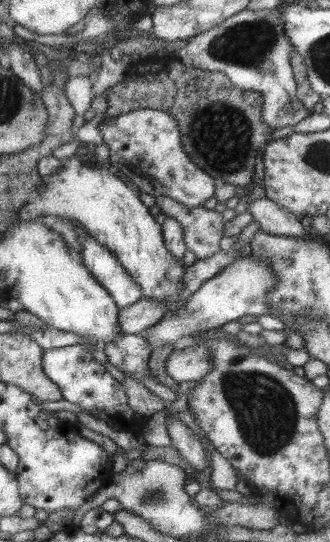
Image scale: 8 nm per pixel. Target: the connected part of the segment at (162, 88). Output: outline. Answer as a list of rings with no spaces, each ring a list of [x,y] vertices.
[[[169,61],[165,65],[159,63],[137,63],[137,75],[131,75],[131,81],[137,81],[137,85],[126,85],[125,79],[115,86],[107,89],[108,107],[106,117],[117,117],[122,112],[130,112],[137,108],[153,108],[171,113],[179,121],[181,129],[181,141],[186,154],[201,169],[204,169],[216,180],[225,180],[241,189],[245,185],[255,184],[255,159],[259,149],[271,139],[274,129],[263,121],[262,99],[263,96],[256,91],[241,89],[231,83],[227,75],[218,71],[199,69],[180,61]]]

